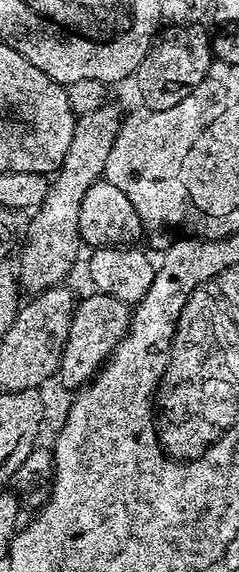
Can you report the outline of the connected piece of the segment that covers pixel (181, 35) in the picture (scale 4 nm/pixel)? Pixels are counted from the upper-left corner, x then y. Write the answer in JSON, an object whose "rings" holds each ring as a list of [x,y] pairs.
{"rings":[[[201,26],[174,27],[165,37],[154,39],[149,52],[143,58],[135,73],[137,92],[141,95],[140,103],[152,112],[171,110],[171,106],[179,106],[199,82],[207,74],[209,65],[214,63],[211,51],[211,40]]]}

